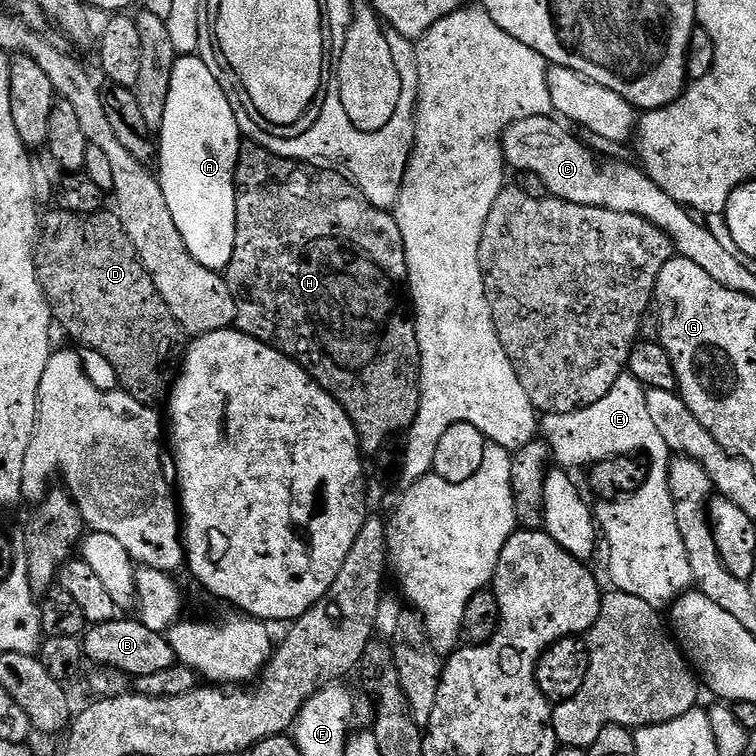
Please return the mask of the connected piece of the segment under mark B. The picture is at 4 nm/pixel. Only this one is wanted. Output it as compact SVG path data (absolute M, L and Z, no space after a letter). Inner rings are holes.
M117 618L110 622L91 625L85 631L82 643L84 646L84 655L91 663L93 660L93 665L103 668L114 668L119 672L123 672L129 678L145 676L146 674L159 674L161 670L170 670L170 666L177 663L176 655L170 646L167 635L162 632L155 632L154 630L146 630L146 626L139 618L132 618L132 620Z

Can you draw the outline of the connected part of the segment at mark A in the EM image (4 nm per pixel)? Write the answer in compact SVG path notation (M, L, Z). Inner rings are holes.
M181 55L174 66L174 74L170 74L170 94L166 98L166 118L162 118L162 126L158 129L158 163L160 162L158 179L162 186L162 194L166 194L166 206L170 206L170 218L174 218L174 226L178 226L178 234L182 234L182 242L186 242L186 250L190 250L190 254L194 254L194 258L198 262L202 262L202 266L219 273L223 273L227 269L228 263L232 261L232 255L234 254L236 163L238 162L241 143L242 133L236 121L234 110L218 82L218 78L214 78L214 74L210 74L210 66L206 66L206 62L200 59L199 55Z

